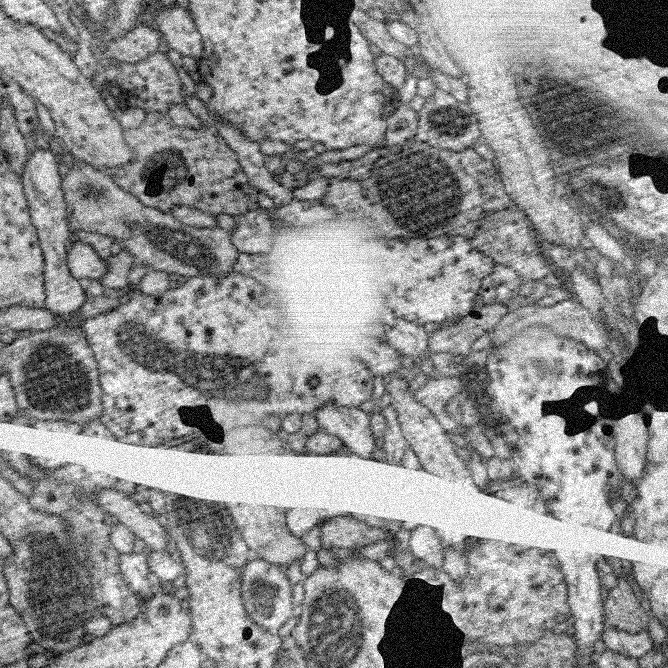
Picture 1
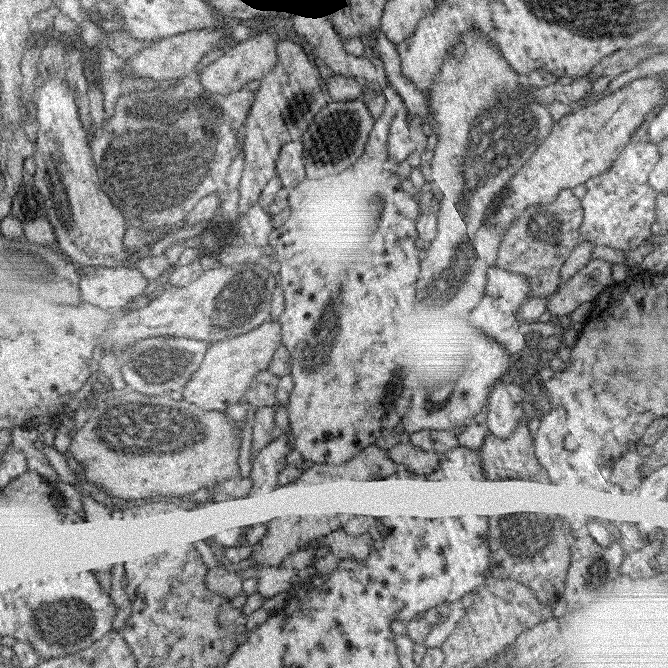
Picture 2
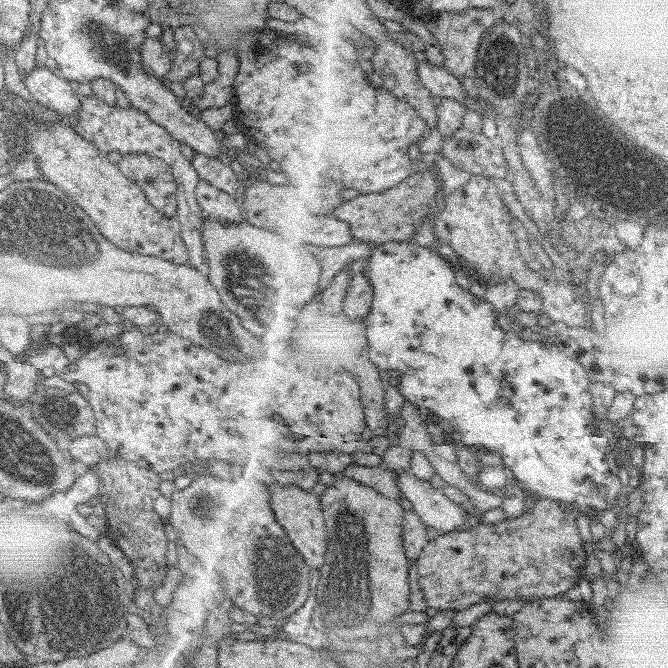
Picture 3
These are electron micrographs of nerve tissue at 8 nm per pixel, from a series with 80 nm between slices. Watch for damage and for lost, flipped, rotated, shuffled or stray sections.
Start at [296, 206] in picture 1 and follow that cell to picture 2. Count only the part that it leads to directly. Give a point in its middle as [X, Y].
[505, 404]

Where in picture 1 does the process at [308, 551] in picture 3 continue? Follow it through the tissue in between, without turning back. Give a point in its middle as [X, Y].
[259, 514]

